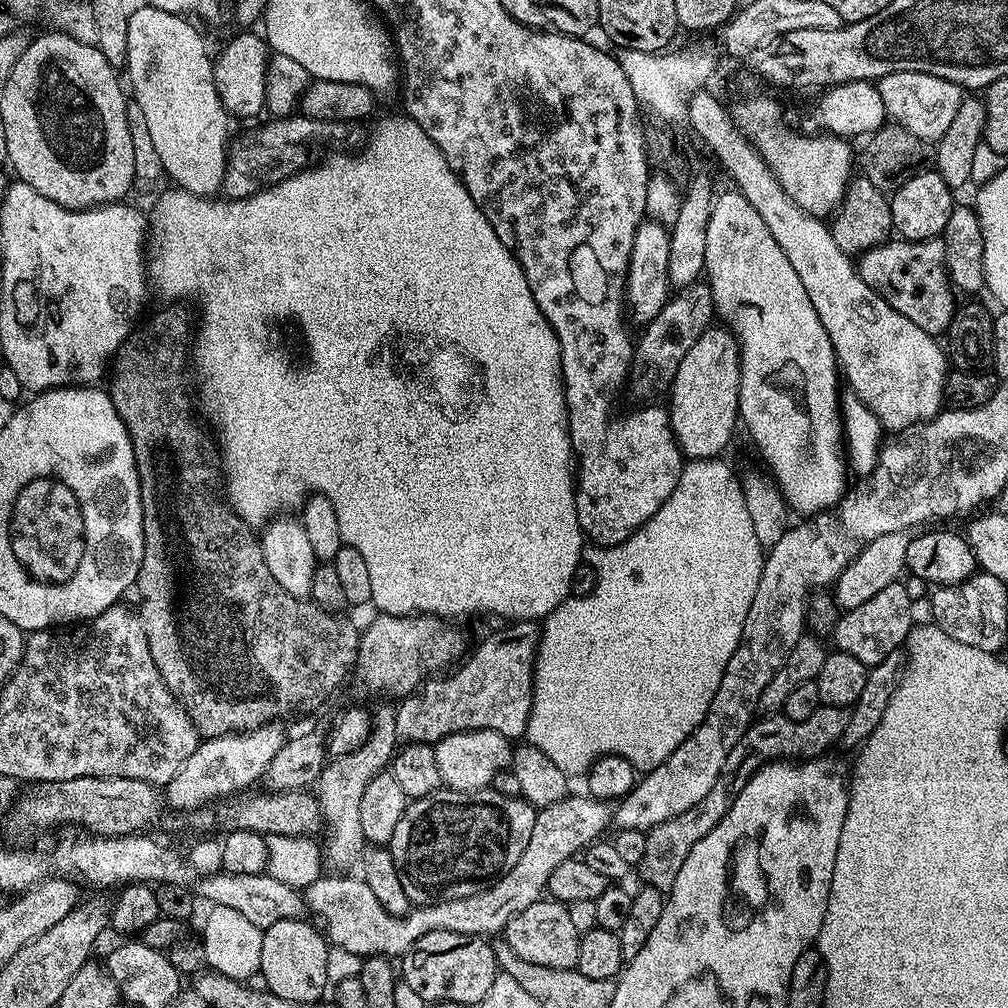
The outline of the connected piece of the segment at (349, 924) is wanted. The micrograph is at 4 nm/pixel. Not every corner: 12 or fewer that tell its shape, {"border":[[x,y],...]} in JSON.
{"border":[[352,874],[314,880],[306,904],[327,939],[400,958],[434,930],[480,936],[489,890],[392,916]]}

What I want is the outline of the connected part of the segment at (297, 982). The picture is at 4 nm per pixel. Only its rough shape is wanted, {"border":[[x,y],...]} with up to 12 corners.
{"border":[[304,918],[263,929],[259,975],[298,1006],[330,981],[329,945]]}

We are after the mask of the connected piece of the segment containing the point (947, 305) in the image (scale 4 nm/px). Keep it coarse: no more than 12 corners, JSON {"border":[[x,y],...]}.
{"border":[[893,239],[863,253],[863,280],[914,326],[947,333],[943,243]]}

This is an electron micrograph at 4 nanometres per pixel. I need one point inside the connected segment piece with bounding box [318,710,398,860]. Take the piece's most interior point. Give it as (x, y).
(344, 779)

